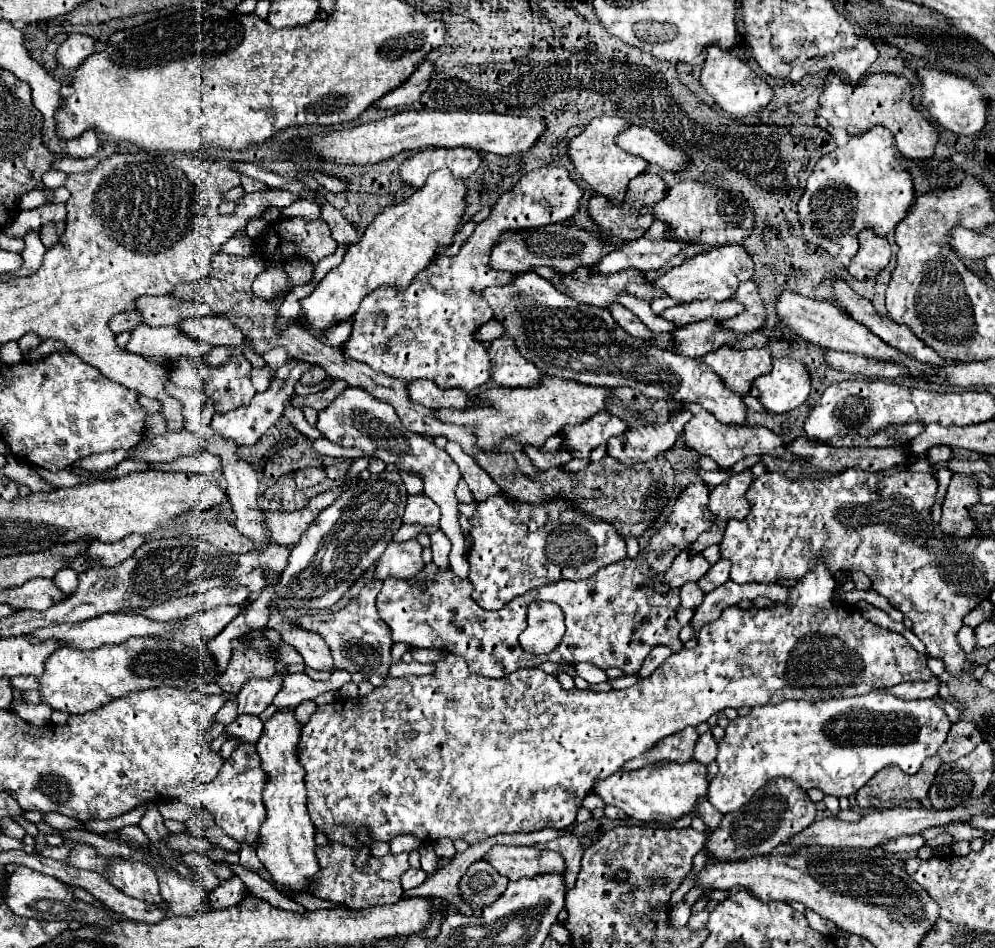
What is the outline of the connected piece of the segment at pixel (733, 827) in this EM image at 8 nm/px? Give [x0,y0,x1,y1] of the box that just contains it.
[705,778,817,860]

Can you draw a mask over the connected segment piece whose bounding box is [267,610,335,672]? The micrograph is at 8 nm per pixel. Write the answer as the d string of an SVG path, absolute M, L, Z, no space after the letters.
M271 610L267 626L275 628L285 642L295 646L299 650L299 654L303 654L303 660L309 668L335 672L335 662L331 658L331 652L319 634L301 630L299 626L295 626L293 620L283 618L277 610Z

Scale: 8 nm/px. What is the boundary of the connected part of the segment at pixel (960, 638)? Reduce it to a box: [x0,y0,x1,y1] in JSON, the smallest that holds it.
[957,626,975,652]

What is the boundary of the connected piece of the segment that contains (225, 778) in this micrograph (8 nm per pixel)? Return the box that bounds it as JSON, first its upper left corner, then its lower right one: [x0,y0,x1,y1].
[205,744,267,844]

